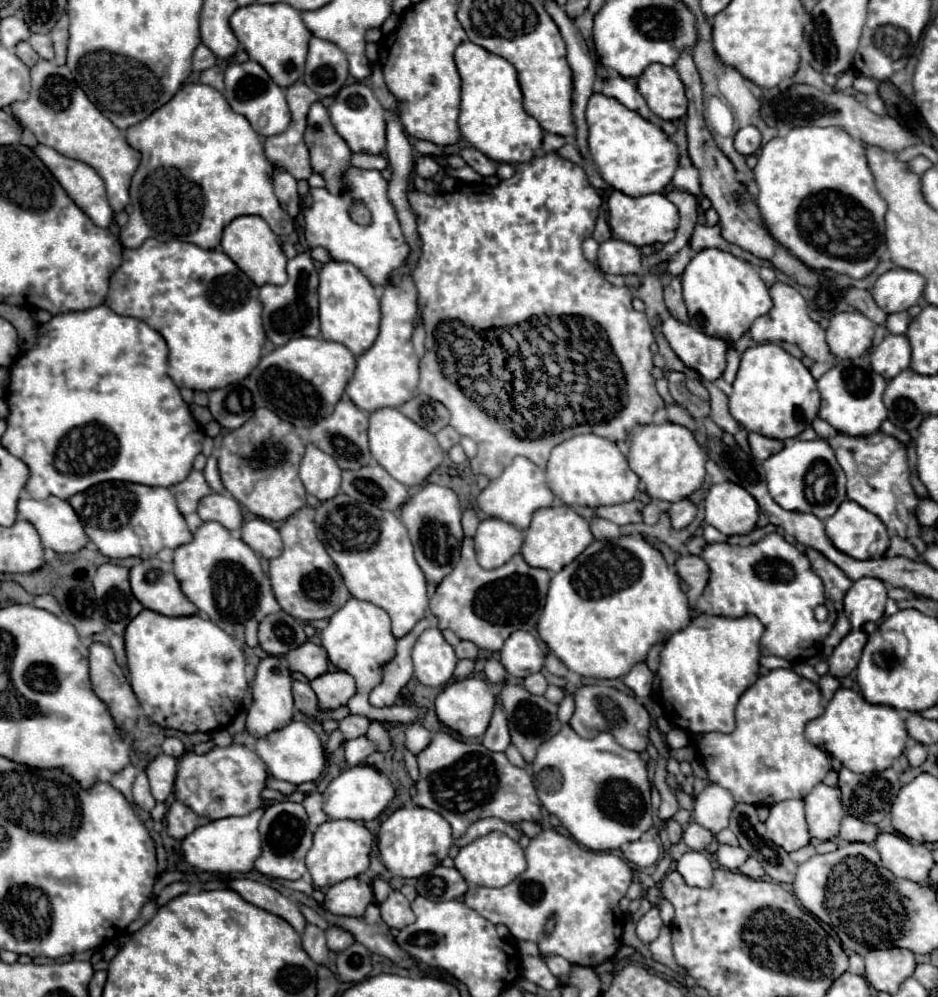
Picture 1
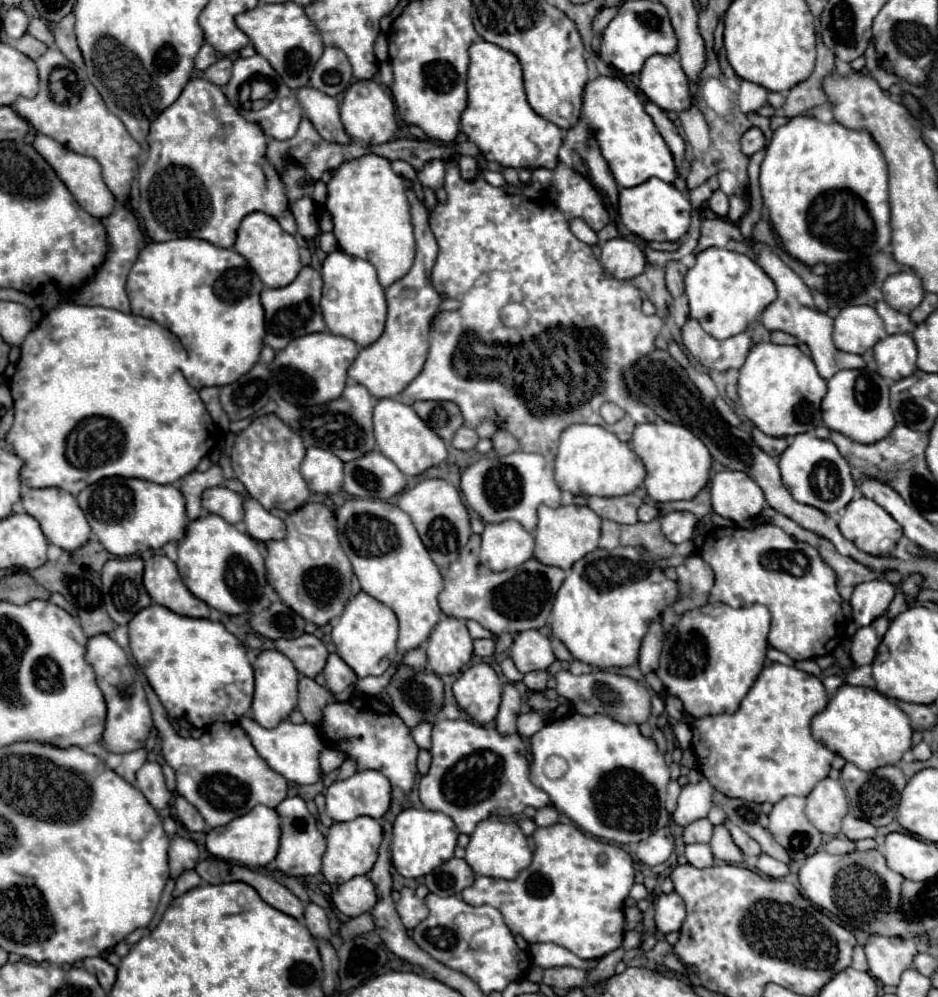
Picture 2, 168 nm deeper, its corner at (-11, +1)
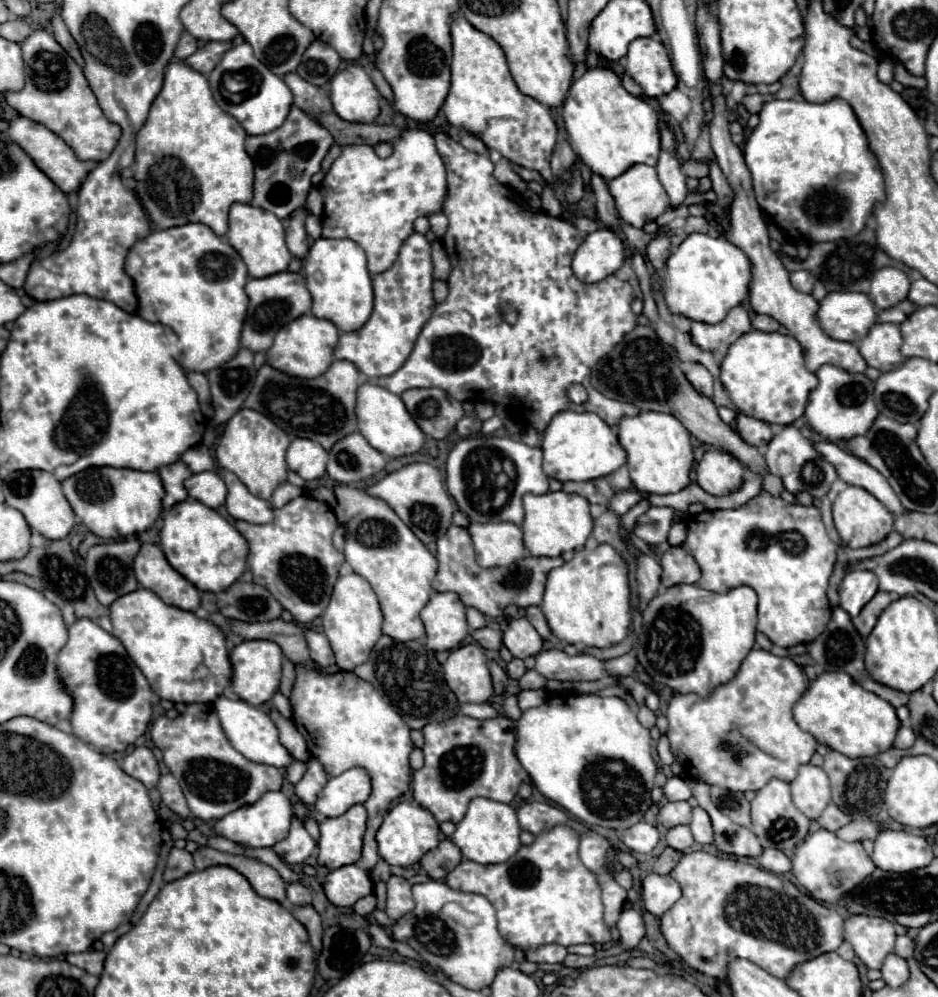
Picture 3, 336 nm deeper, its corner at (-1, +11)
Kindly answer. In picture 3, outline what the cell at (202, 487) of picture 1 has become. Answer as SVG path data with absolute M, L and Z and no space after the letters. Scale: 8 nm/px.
M172 463L166 467L158 469L158 475L164 483L164 499L162 499L162 507L168 511L174 503L180 503L188 497L184 481L192 475L192 471L184 465L184 463Z

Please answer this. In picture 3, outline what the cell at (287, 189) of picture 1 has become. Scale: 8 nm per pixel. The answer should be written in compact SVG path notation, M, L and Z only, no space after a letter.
M304 209L294 211L290 217L290 227L286 231L286 245L292 257L298 257L298 259L304 259L308 255L308 235L304 229L304 217L306 217Z

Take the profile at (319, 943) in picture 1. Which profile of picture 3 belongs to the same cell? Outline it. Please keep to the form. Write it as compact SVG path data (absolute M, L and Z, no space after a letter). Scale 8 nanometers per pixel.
M296 881L296 883L288 883L286 885L286 893L288 893L288 899L292 905L306 905L306 903L312 903L312 897L310 897L310 889Z

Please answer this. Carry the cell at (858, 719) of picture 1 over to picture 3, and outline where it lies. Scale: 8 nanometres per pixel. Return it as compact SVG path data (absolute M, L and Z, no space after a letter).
M844 671L820 673L794 703L794 719L800 729L846 757L874 757L892 747L900 721L894 707L878 695L864 691Z

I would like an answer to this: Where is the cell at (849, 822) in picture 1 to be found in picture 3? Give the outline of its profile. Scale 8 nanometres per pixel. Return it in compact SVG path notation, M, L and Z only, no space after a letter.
M830 803L830 805L822 811L822 815L816 819L816 823L818 823L820 827L828 829L828 831L838 831L838 829L840 829L842 825L846 825L850 819L852 819L850 815L846 815L846 813L840 811L838 807L834 807L834 803Z

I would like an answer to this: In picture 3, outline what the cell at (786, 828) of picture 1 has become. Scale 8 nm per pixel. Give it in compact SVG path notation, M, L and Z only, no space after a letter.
M772 779L768 781L762 789L756 791L756 797L752 799L752 831L756 833L756 837L760 839L762 847L774 847L780 851L786 849L794 849L808 833L808 825L810 819L806 819L806 815L802 815L802 811L798 811L790 799L790 785L786 781L780 779Z

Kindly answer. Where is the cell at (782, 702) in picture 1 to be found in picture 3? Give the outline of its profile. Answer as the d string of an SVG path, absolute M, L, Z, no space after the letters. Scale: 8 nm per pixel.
M752 649L742 661L736 677L724 685L718 685L708 697L696 693L676 693L668 703L668 731L670 749L674 759L698 781L716 785L728 791L758 791L770 779L792 781L800 765L808 763L816 753L816 739L802 731L792 717L794 703L808 687L808 677L790 657L776 657L764 649Z

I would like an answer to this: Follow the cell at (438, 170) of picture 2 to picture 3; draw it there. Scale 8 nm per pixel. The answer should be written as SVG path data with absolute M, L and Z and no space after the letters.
M406 129L398 139L392 143L392 155L380 159L372 147L366 145L346 145L342 147L340 157L332 163L330 171L326 173L320 193L324 195L324 211L322 211L322 237L334 239L352 239L356 241L366 257L368 257L368 271L370 275L386 271L394 259L406 237L414 233L414 221L418 217L428 217L432 213L442 211L446 199L446 169L436 151L434 137L422 129Z

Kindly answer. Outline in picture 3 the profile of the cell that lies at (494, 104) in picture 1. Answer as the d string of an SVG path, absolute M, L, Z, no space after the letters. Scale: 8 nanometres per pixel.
M456 11L450 15L452 31L452 83L450 93L442 105L450 125L482 139L486 147L500 151L510 163L536 169L544 179L546 187L542 197L542 209L552 215L562 215L562 205L554 197L554 179L550 171L550 155L556 145L556 123L550 115L550 109L538 103L536 99L518 91L504 57L502 47L490 39L490 35L470 27L466 17Z

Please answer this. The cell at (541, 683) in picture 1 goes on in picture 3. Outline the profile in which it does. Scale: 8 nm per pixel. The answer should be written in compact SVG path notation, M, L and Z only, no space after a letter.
M512 659L512 661L506 665L506 673L508 673L512 679L520 679L520 677L526 673L524 661L522 661L522 659Z

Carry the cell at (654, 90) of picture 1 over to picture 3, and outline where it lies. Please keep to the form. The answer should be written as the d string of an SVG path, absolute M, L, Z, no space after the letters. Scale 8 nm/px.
M638 37L630 43L626 73L644 89L648 97L666 95L678 83L666 47L652 37Z

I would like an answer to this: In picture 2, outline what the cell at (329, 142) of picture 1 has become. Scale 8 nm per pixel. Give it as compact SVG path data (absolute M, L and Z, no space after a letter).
M312 87L298 89L296 97L300 99L306 117L312 121L320 137L340 145L348 145L352 141L342 127L338 101L334 97L328 97L326 93L320 93L318 89Z

